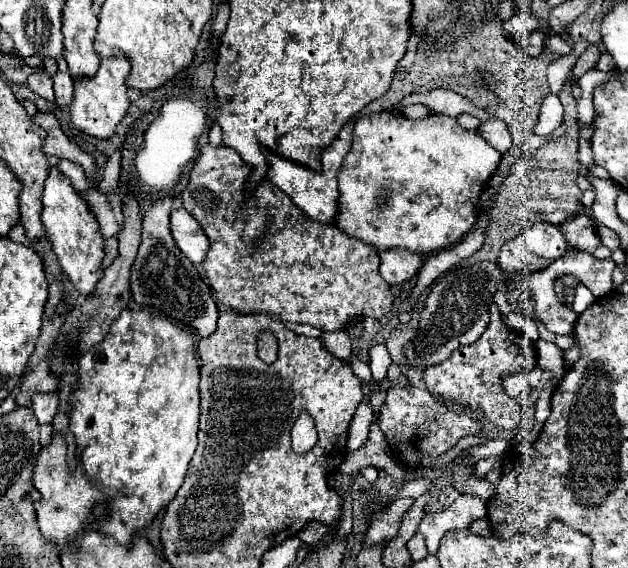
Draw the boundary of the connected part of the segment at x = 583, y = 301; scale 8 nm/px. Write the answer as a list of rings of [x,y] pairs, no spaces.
[[[583,284],[577,286],[575,290],[575,302],[573,302],[573,312],[581,314],[585,308],[589,308],[589,304],[593,304],[595,296],[589,292],[589,288],[585,288]]]

